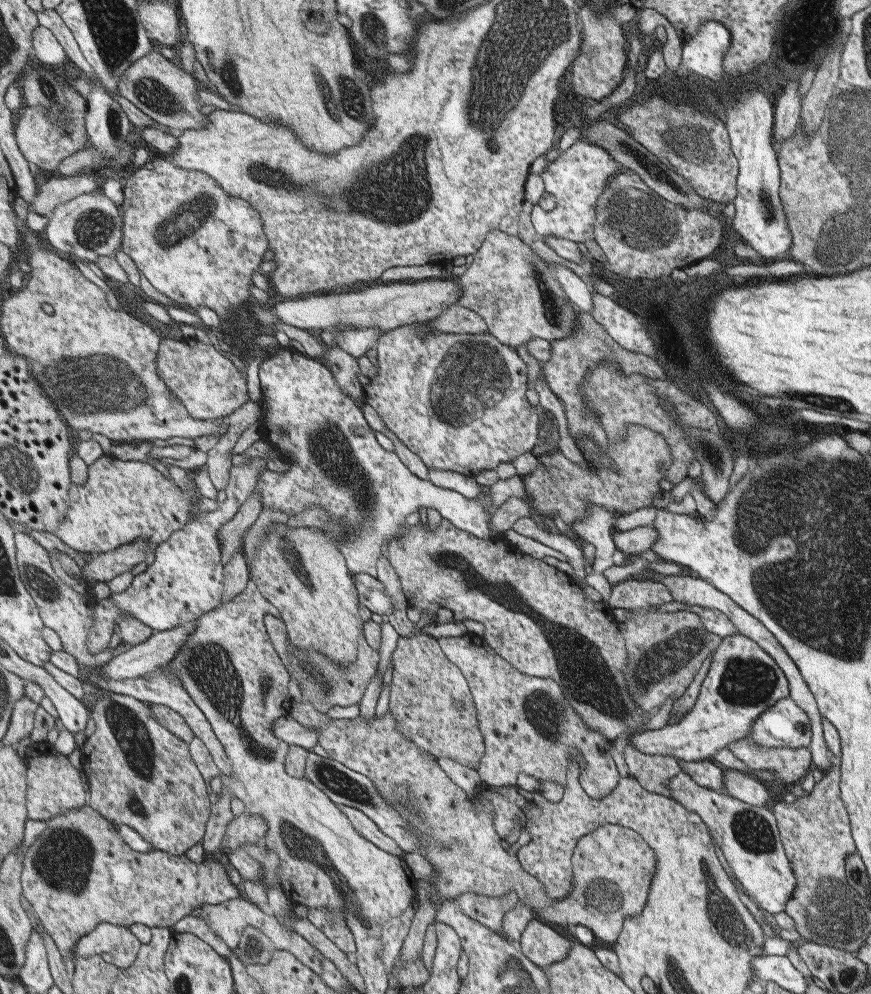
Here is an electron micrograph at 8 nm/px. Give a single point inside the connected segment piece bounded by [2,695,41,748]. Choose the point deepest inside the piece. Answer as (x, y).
(24, 721)

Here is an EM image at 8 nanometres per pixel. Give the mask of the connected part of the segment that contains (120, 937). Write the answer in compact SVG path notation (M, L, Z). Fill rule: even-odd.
M103 922L98 929L82 938L78 943L77 952L81 956L107 952L114 957L114 963L120 969L130 969L138 960L144 945L128 926Z

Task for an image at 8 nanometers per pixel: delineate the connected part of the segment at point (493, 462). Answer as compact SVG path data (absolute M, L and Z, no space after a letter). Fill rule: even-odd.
M419 323L404 325L385 332L377 340L376 354L378 354L378 374L365 385L365 401L378 412L386 428L407 446L409 450L420 456L427 468L436 470L453 470L464 476L480 474L486 466L490 470L500 464L509 462L522 454L530 452L538 444L538 413L526 398L526 364L518 358L514 350L502 346L490 333L460 334L443 333L430 329L421 337L417 333ZM474 340L476 344L490 344L500 352L500 364L496 366L496 374L500 370L508 370L514 390L506 390L504 396L494 410L494 428L498 428L496 436L486 436L484 430L458 430L456 426L444 424L430 402L430 390L436 382L436 368L442 364L448 350L462 342Z

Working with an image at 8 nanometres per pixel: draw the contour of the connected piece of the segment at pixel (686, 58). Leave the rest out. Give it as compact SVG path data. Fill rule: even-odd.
M706 22L702 34L692 42L684 44L684 54L680 63L680 76L698 74L710 80L722 80L722 58L730 46L730 32L718 22Z

